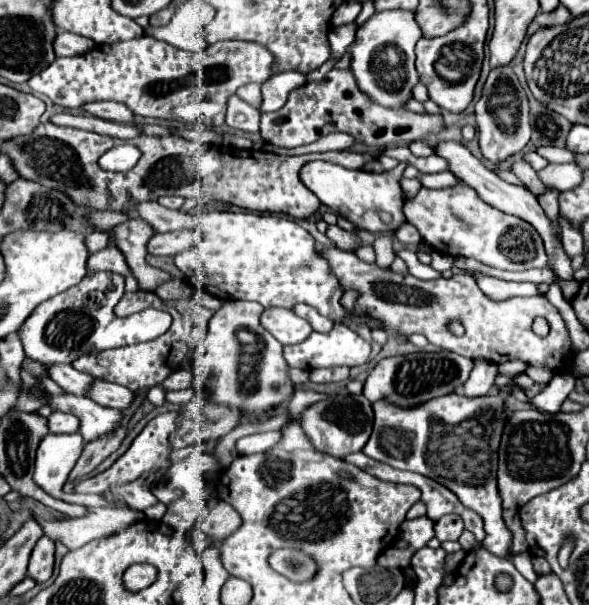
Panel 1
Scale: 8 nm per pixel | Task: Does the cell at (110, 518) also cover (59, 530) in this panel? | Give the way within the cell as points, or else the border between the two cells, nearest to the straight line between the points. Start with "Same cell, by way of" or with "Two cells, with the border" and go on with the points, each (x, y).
Same cell, by way of (86, 532)

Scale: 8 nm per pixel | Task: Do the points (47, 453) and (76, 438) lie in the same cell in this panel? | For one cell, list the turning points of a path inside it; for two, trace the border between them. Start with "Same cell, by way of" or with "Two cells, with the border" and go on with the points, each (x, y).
Same cell, by way of (61, 452)

